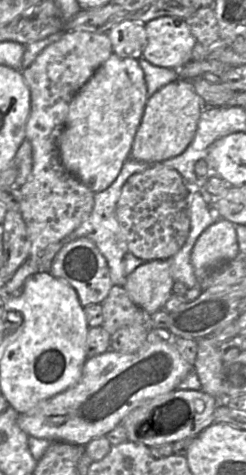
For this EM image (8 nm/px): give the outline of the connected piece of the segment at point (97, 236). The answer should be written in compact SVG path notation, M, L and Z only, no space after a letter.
M128 158L118 174L117 178L105 190L94 193L94 204L91 213L82 221L82 223L73 230L69 235L56 243L49 244L40 254L38 258L39 271L50 272L52 261L56 253L65 244L80 238L87 237L92 240L101 254L105 257L109 272L110 279L113 285L120 285L123 287L126 280L126 273L124 271L123 258L128 252L126 241L122 235L120 225L117 220L117 201L120 197L122 187L126 180L134 173L139 173L150 167L152 164L143 161L137 161L133 158Z

